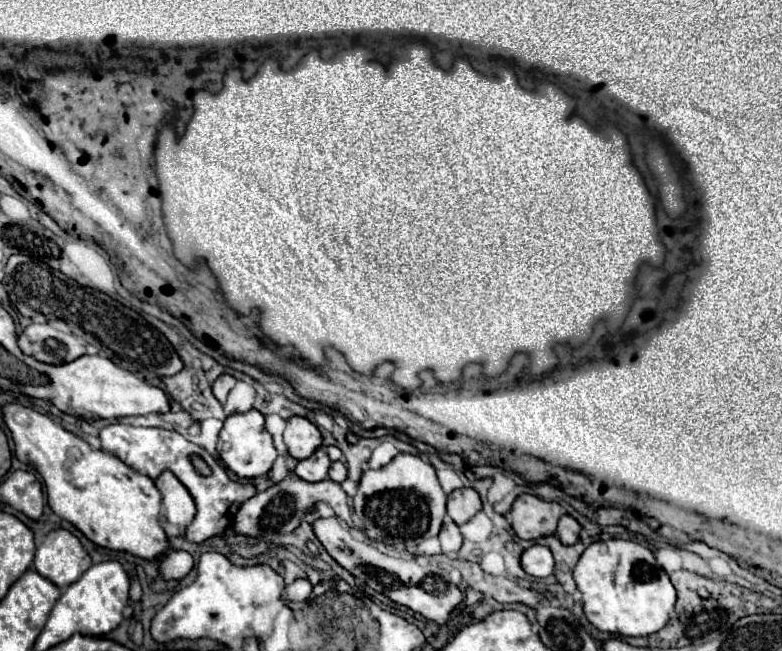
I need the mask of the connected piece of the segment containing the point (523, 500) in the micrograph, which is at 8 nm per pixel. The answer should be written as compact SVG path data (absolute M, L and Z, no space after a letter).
M520 494L514 500L506 520L510 522L518 538L536 540L540 536L554 534L560 516L562 506L558 502L546 502L532 494Z

